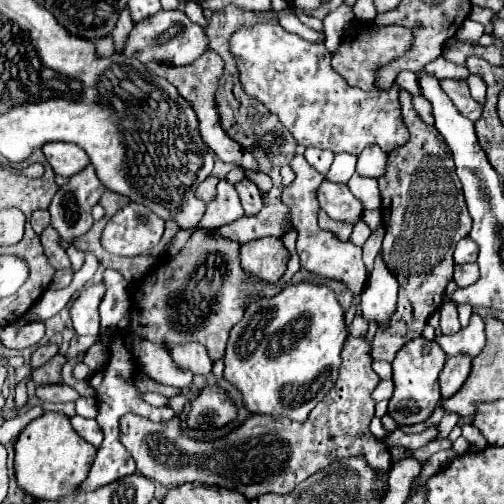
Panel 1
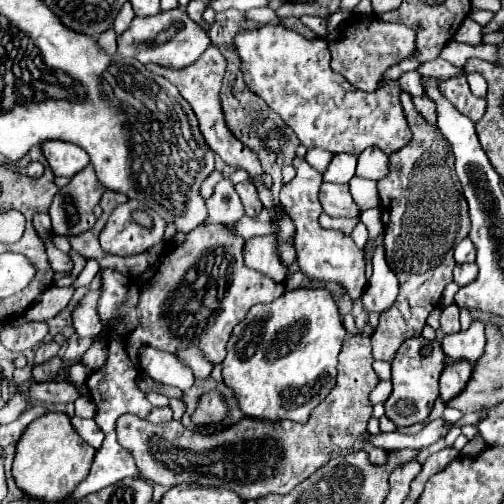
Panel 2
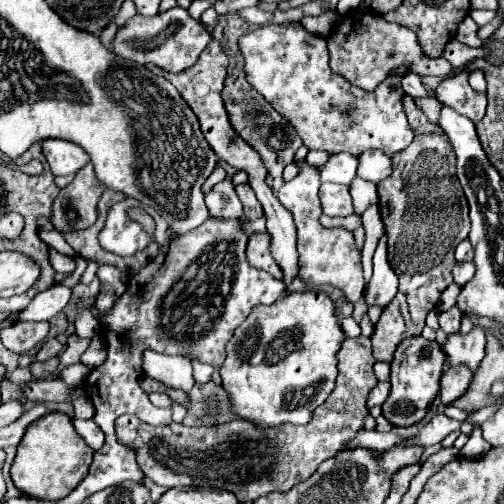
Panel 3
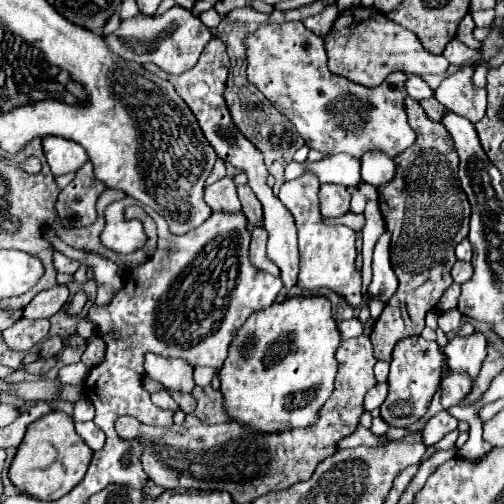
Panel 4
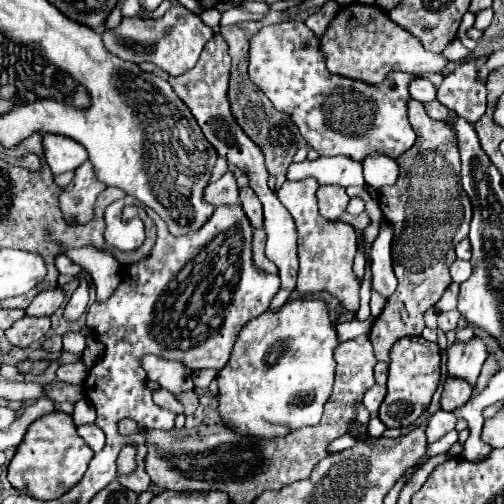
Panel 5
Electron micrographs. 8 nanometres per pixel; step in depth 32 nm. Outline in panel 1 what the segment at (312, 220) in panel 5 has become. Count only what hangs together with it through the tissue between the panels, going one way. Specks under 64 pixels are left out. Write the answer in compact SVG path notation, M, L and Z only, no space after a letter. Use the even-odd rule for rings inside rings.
M294 156L292 158L292 170L296 172L296 178L292 184L284 186L282 190L282 202L290 208L290 220L292 226L298 228L298 240L296 240L296 250L300 256L300 266L316 276L328 278L328 280L340 280L348 286L352 296L358 296L364 290L366 284L366 266L362 262L362 248L354 246L350 240L340 240L334 232L322 230L318 226L318 198L316 192L324 180L320 172L316 172L304 156Z

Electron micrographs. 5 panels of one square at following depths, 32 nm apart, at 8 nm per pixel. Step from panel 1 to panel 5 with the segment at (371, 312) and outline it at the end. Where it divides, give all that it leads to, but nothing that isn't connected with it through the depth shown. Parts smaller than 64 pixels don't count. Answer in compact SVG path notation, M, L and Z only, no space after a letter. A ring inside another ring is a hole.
M386 218L380 220L380 232L372 244L372 286L376 292L380 292L384 298L392 296L396 290L396 276L392 270L392 224L388 224Z

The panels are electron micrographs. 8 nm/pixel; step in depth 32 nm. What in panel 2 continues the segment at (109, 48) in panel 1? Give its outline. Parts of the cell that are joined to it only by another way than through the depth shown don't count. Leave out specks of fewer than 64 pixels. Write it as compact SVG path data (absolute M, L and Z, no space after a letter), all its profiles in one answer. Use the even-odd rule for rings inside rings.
M113 27L98 36L98 44L102 48L106 48L108 54L114 54L116 52L116 35Z

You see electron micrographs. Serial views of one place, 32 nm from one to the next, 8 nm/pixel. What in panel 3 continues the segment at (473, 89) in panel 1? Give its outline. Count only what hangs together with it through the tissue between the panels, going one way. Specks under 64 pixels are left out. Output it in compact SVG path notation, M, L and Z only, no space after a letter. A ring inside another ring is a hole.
M475 70L469 76L470 85L476 92L486 92L487 82L482 70Z

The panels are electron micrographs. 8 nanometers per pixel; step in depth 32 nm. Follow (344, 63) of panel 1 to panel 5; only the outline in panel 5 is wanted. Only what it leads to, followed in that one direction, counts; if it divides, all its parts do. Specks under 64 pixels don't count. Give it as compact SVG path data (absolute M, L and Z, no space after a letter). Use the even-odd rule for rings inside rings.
M358 2L340 8L330 20L324 36L320 38L320 50L324 54L326 68L332 74L364 80L370 84L380 84L392 70L422 76L428 72L440 72L446 66L446 58L442 54L424 50L422 44L396 22L392 22L384 10Z

